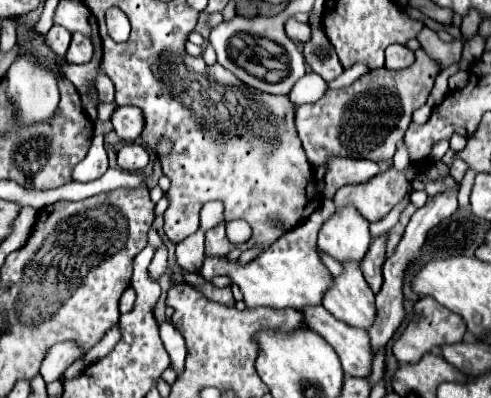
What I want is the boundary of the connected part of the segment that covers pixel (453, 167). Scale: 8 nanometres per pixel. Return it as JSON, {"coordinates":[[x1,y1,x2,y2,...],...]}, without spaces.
{"coordinates":[[448,150,448,154,442,160,450,164,450,176,460,184,462,178,464,178,464,172,468,168,468,164,464,160,460,160,460,158,454,158,454,150]]}

